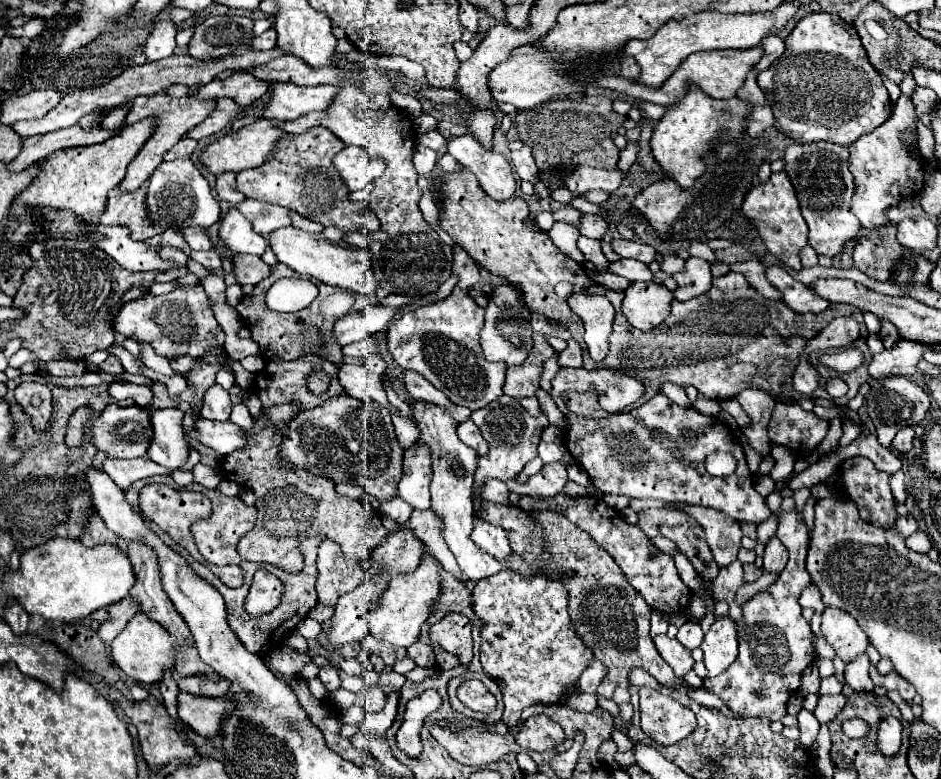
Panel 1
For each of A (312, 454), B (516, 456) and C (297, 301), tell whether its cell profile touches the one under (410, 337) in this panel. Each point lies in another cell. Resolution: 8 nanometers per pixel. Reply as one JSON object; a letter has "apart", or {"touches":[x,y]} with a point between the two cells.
{"A":"apart","B":{"touches":[488,403]},"C":"apart"}

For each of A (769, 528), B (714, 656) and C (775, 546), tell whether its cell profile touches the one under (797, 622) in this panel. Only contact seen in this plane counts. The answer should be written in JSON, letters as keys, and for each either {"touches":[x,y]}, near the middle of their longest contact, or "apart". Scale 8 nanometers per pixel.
{"A":{"touches":[777,524]},"B":{"touches":[737,653]},"C":{"touches":[787,553]}}

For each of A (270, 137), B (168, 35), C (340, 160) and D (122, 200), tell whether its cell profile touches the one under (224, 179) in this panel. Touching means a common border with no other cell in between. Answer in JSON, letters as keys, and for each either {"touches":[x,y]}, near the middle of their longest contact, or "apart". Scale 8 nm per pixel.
{"A":{"touches":[227,171]},"B":"apart","C":"apart","D":"apart"}

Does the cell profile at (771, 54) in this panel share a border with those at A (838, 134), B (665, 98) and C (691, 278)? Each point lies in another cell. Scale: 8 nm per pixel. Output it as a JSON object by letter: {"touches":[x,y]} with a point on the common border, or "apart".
{"A":{"touches":[776,59]},"B":{"touches":[760,56]},"C":"apart"}

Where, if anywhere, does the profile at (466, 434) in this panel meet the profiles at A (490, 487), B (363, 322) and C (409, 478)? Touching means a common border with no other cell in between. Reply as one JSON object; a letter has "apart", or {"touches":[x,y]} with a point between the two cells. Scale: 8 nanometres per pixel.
{"A":"apart","B":"apart","C":"apart"}

